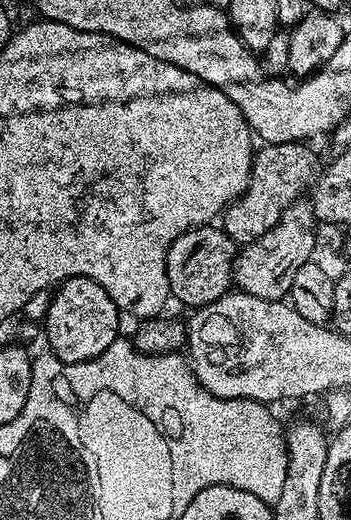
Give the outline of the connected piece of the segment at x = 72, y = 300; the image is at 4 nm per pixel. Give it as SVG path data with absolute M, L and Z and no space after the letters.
M67 277L65 281L55 286L52 293L52 302L46 311L42 322L42 333L48 336L48 345L51 356L60 361L82 363L102 355L121 336L120 320L122 314L116 308L114 299L85 277Z

